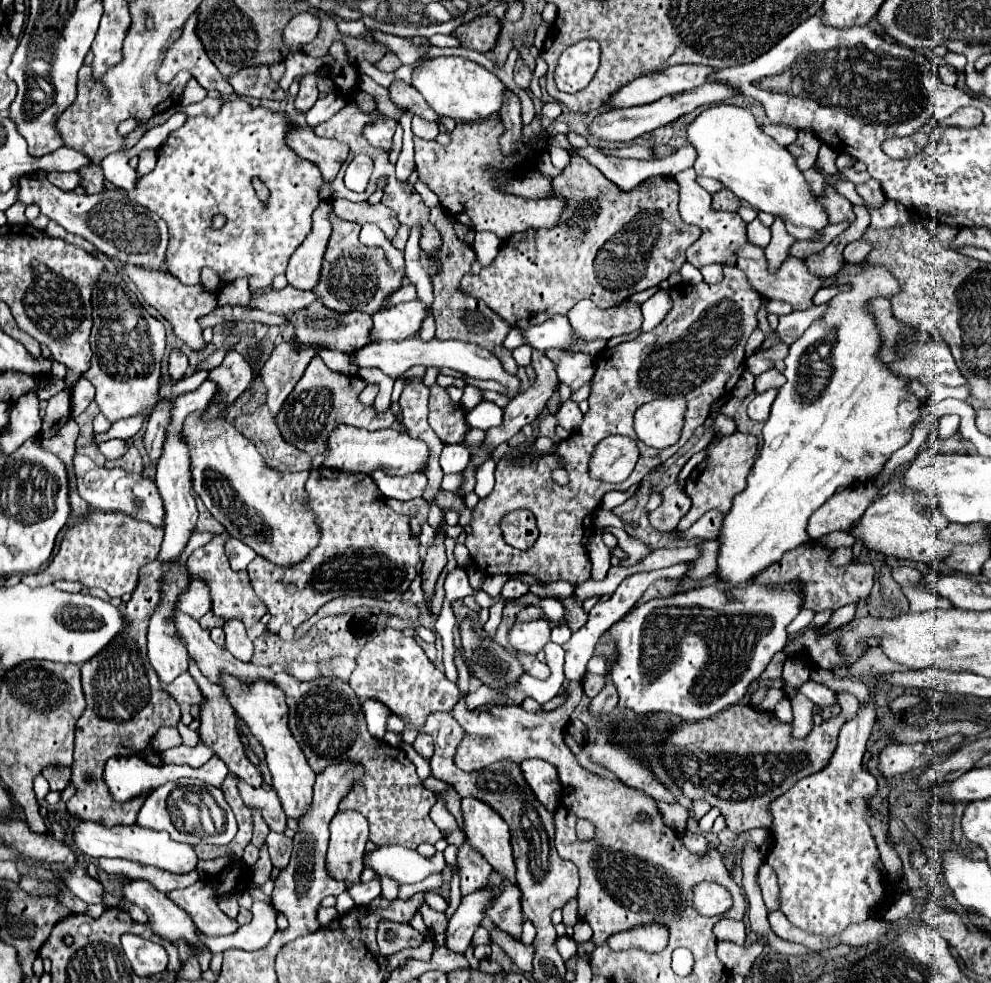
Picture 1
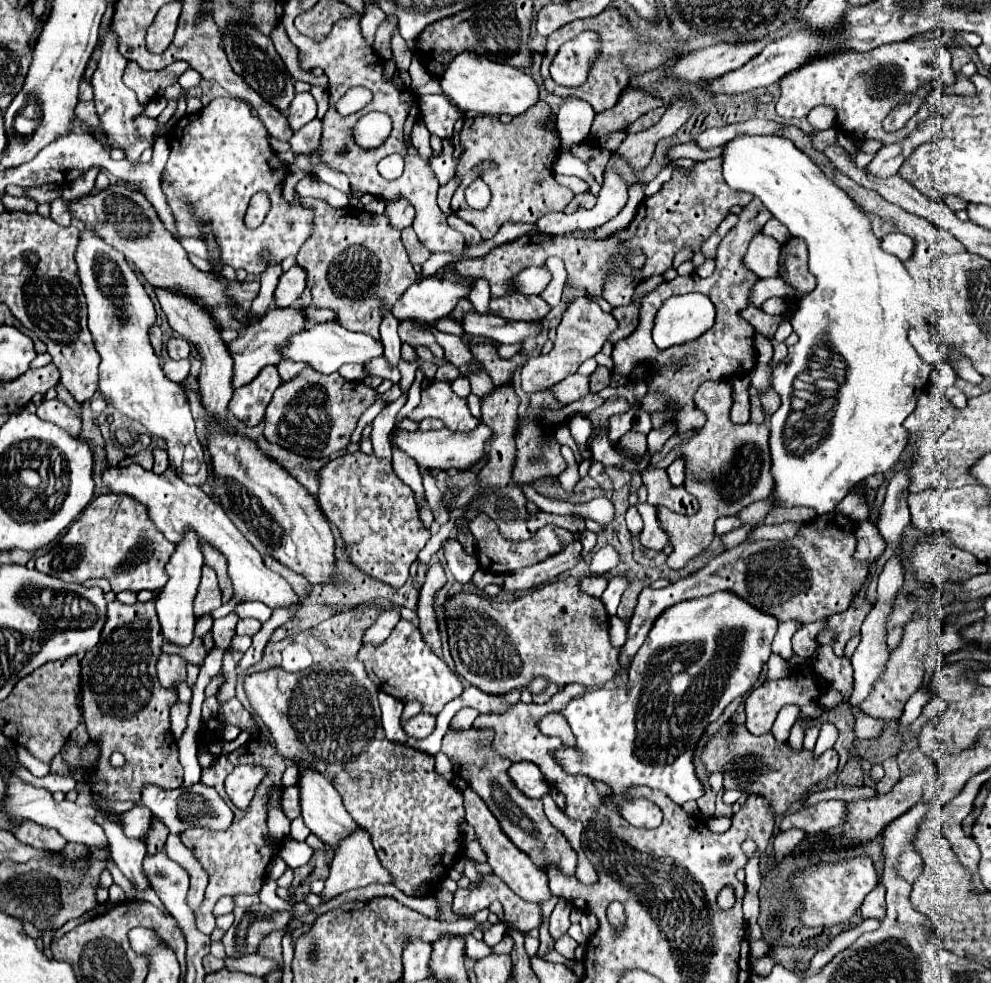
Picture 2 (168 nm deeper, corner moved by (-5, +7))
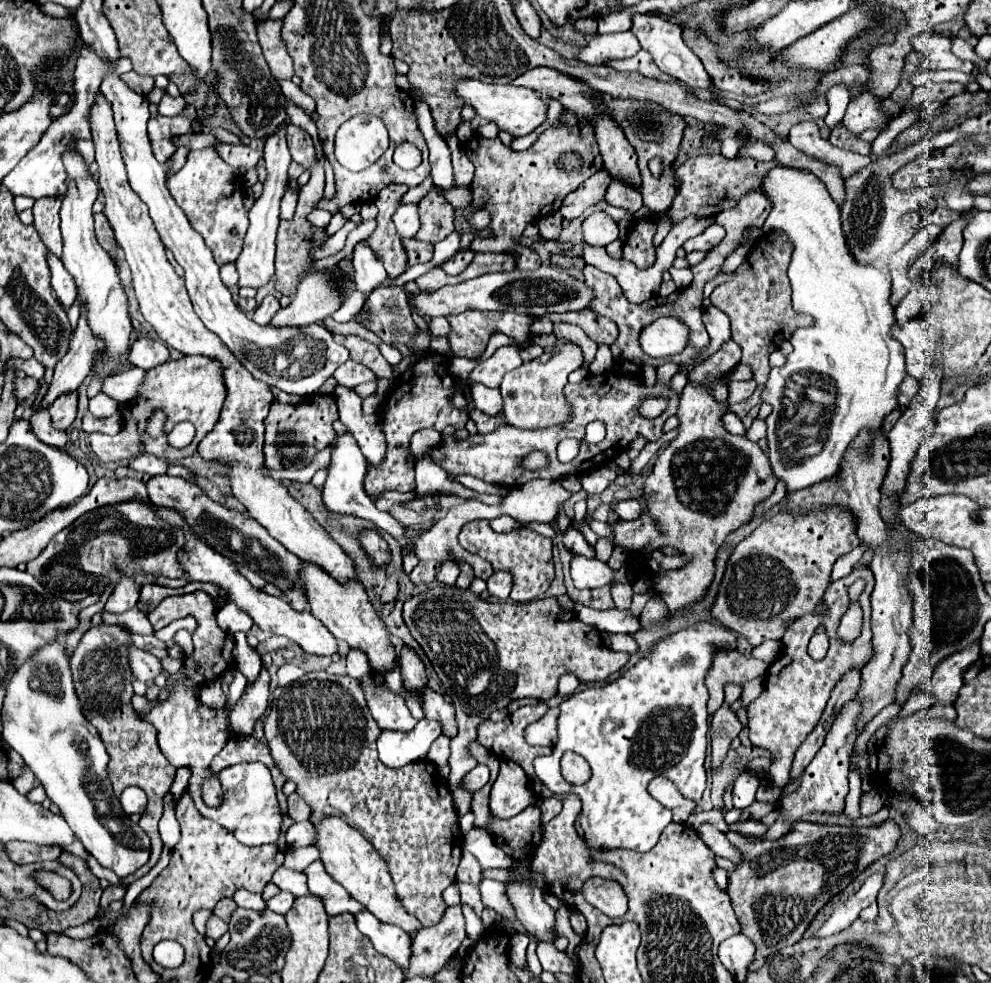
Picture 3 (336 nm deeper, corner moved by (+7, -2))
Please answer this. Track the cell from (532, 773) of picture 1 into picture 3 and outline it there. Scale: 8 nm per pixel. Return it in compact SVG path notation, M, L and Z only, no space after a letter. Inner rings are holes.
M502 761L500 775L490 793L490 815L494 819L510 819L536 801L532 783L524 771L512 761Z

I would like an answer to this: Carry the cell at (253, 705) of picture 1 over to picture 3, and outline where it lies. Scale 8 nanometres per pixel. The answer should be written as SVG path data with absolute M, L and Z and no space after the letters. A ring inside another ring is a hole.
M336 817L322 819L318 825L314 825L314 829L316 829L316 837L318 837L316 847L320 849L320 859L328 871L328 875L332 875L332 879L338 881L376 919L380 919L382 923L388 923L388 925L396 925L402 931L406 931L410 937L414 937L422 929L422 923L414 915L410 915L404 909L404 905L400 903L400 899L396 897L396 887L392 883L388 865L376 853L372 843L368 839L364 839L358 831L354 831L348 823L344 823L342 819L336 819Z

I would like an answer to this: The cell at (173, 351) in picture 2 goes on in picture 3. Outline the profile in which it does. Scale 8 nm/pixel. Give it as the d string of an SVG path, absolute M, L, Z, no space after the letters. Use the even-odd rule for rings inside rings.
M138 337L132 345L130 345L130 353L126 355L126 361L132 367L140 367L140 369L152 369L156 365L166 363L170 357L168 347L160 341L152 341L146 337Z

